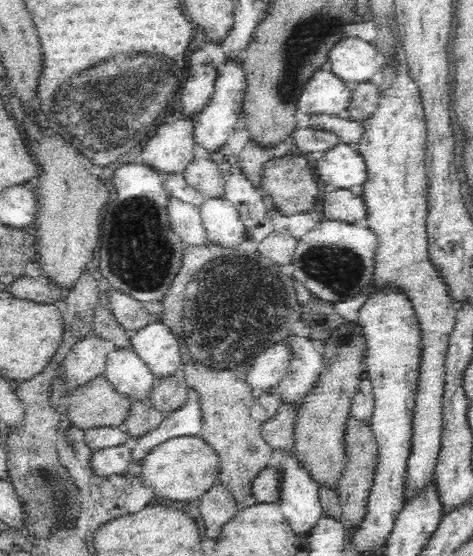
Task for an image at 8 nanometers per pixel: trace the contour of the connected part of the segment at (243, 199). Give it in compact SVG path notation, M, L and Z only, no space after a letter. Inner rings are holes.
M238 164L232 167L231 173L225 178L223 198L231 201L238 210L240 219L244 222L244 241L246 242L250 240L256 241L256 243L263 242L274 231L274 225L270 216L268 216L270 206L263 195L262 191L254 188L250 181L246 179Z

